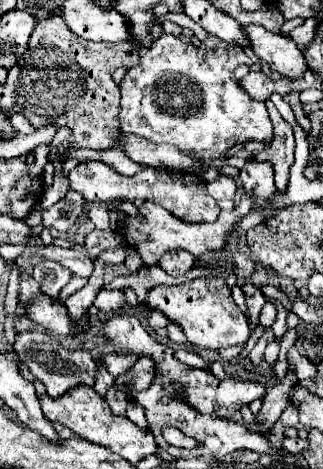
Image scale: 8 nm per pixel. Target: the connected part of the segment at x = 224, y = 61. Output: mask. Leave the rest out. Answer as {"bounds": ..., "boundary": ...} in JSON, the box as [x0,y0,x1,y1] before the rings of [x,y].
{"bounds":[121,34,271,160],"boundary":[[[163,34],[151,48],[143,50],[143,64],[131,68],[121,82],[121,130],[151,140],[153,144],[171,144],[197,160],[223,158],[229,148],[249,140],[271,138],[271,120],[263,102],[251,100],[239,82],[233,78],[233,70],[239,64],[253,64],[253,60],[235,46],[223,44],[223,40],[209,36],[195,48],[171,34]]]}

